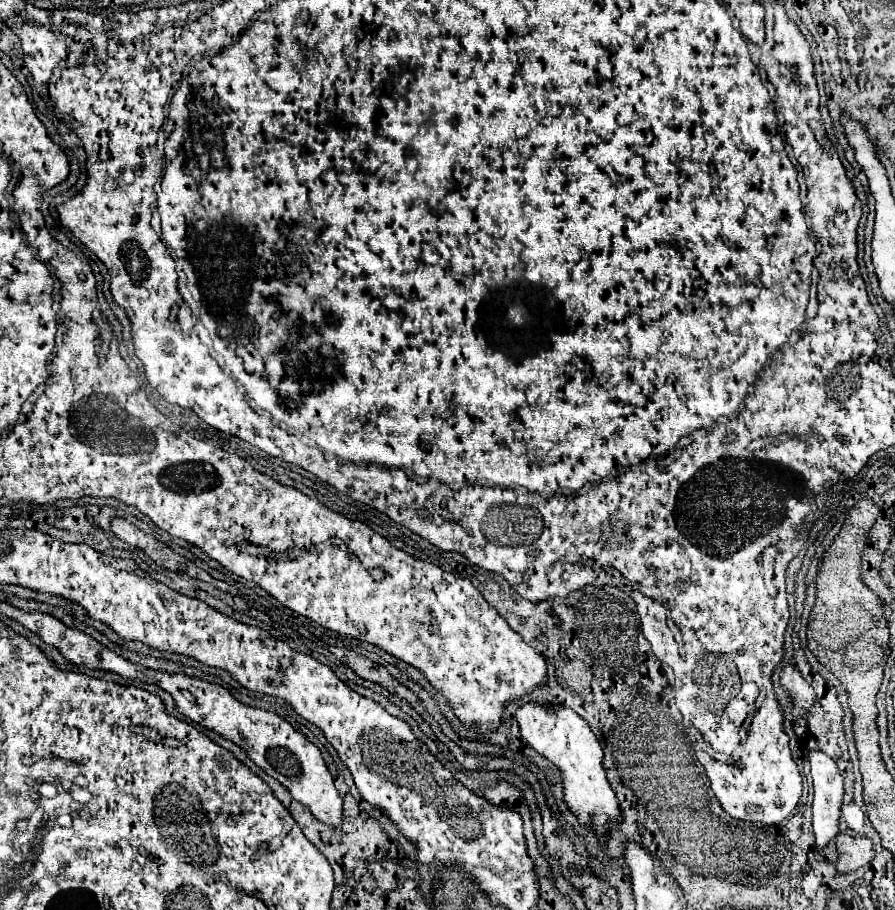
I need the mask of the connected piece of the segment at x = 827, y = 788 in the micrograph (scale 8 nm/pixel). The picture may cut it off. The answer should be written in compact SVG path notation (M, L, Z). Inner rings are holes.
M810 750L808 760L810 760L810 766L812 766L810 774L812 774L812 782L814 782L812 830L816 834L816 846L824 848L838 834L838 818L840 818L840 806L842 806L842 798L844 798L844 784L842 784L842 776L838 772L838 766L830 756L826 756L820 750Z

